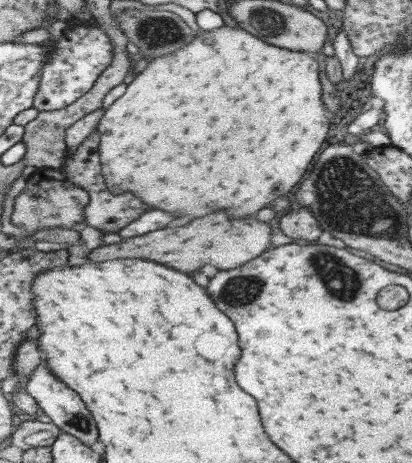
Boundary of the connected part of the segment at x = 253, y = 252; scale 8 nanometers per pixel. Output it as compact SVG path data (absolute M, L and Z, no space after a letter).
M212 213L190 225L166 227L143 236L122 239L115 244L104 244L91 250L87 257L91 261L112 261L113 259L147 259L191 274L207 265L228 271L242 267L245 263L260 257L272 245L272 227L256 219L230 219L226 213Z

